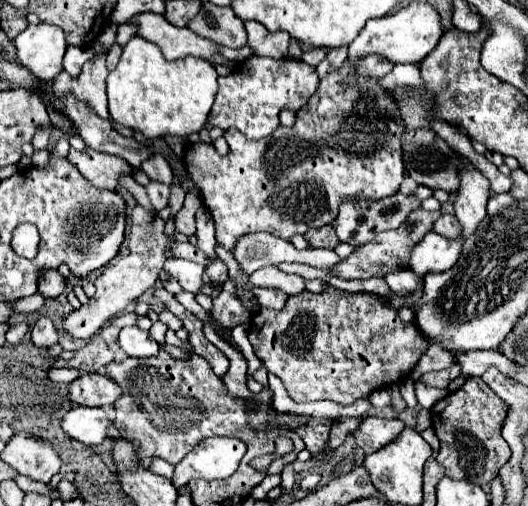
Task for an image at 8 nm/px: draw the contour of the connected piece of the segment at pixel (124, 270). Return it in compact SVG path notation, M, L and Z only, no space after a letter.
M135 205L131 209L131 233L129 233L129 257L123 257L113 267L105 267L103 273L95 279L97 293L89 299L87 307L81 305L77 311L71 311L67 319L63 321L67 333L71 333L75 339L89 339L93 337L109 319L113 319L119 311L123 311L129 303L133 303L137 297L141 297L147 289L155 285L159 279L159 273L163 271L165 263L169 259L187 259L195 261L203 267L211 265L215 259L207 257L197 245L191 245L189 241L181 243L169 235L165 235L165 221L157 215L147 211L143 205Z

